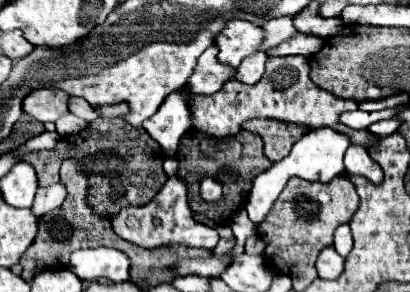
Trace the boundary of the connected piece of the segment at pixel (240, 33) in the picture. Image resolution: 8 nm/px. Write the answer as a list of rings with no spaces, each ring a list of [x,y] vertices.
[[[231,19],[215,37],[215,45],[219,49],[217,59],[219,63],[237,69],[245,57],[259,51],[261,43],[263,27],[243,19]]]

